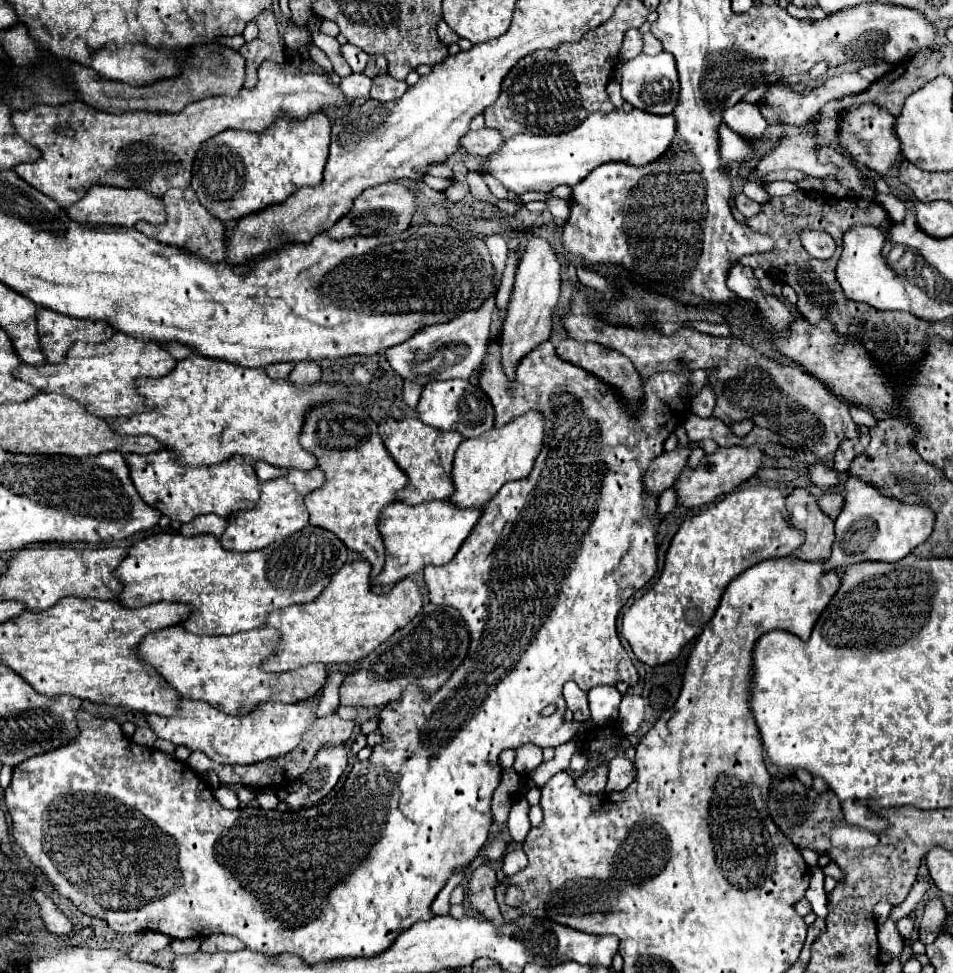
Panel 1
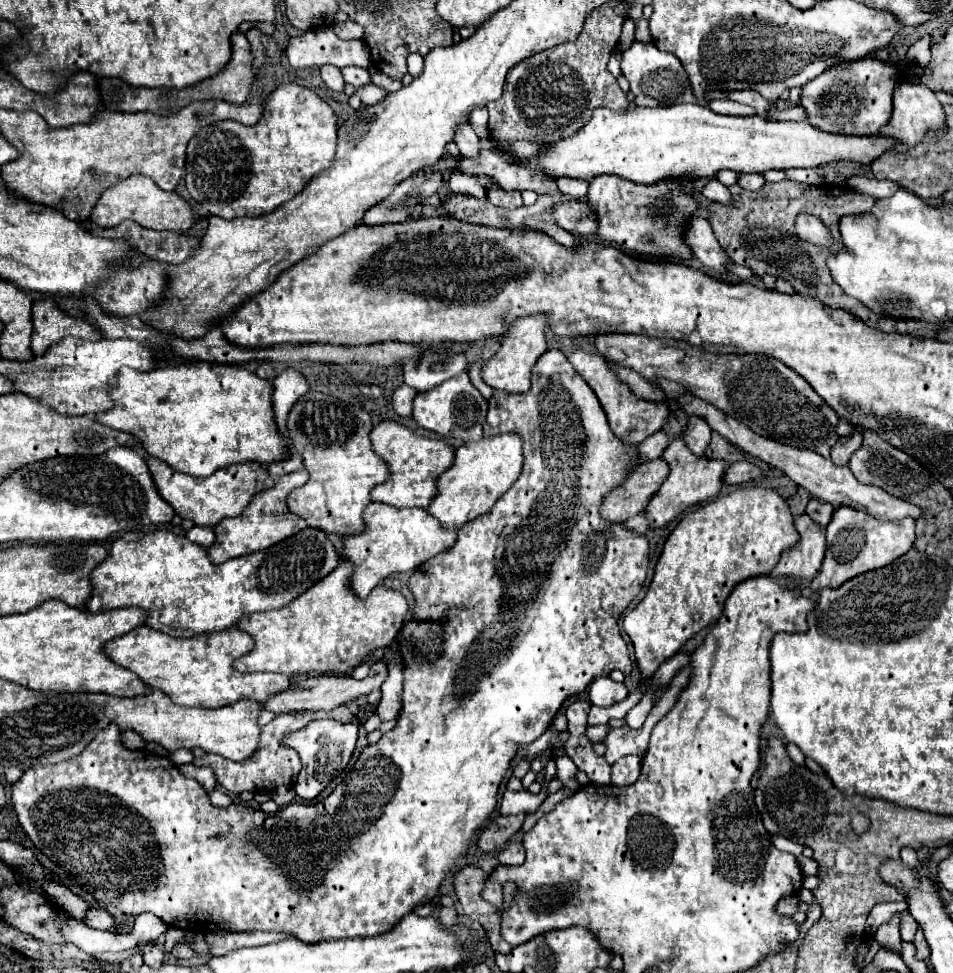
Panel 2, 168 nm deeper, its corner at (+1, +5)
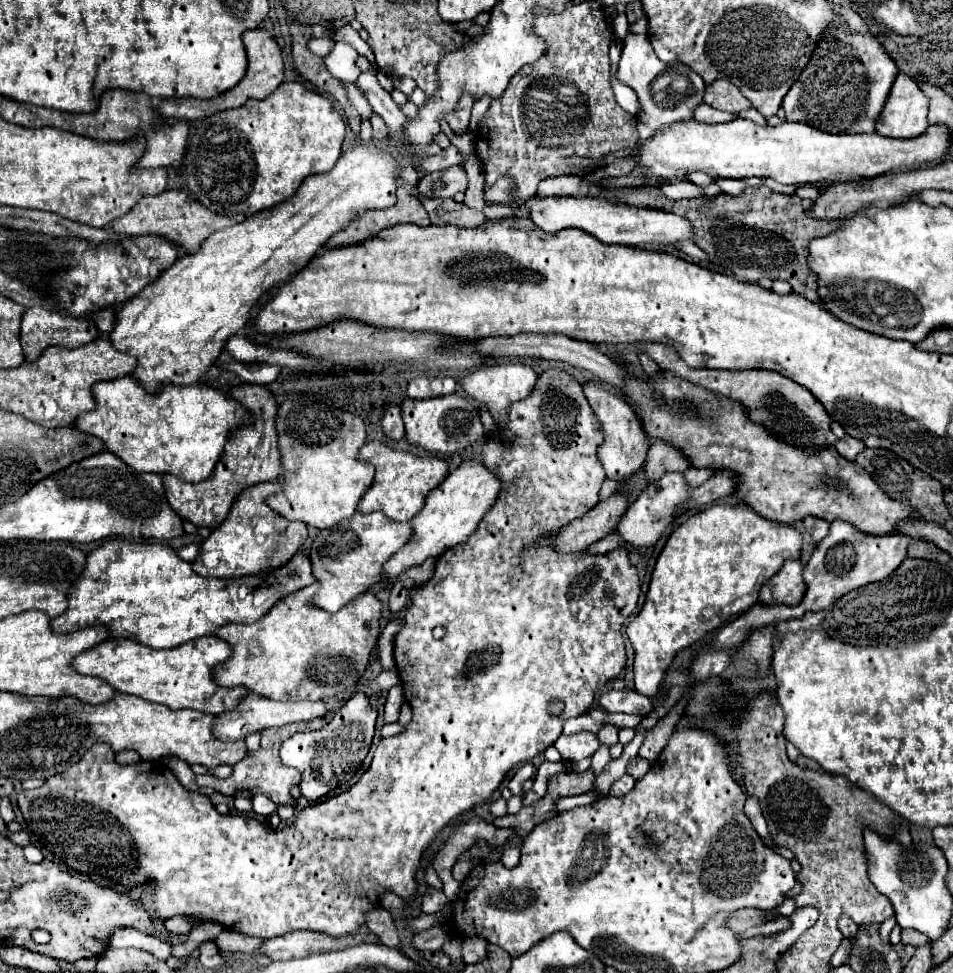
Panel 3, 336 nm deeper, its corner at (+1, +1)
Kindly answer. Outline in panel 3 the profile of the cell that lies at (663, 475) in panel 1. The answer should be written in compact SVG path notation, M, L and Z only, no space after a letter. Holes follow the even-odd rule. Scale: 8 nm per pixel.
M620 492L612 494L606 500L600 500L582 518L572 520L558 532L558 538L554 540L554 548L558 552L578 552L606 538L618 528L620 518L628 510L628 506L630 506L630 496Z

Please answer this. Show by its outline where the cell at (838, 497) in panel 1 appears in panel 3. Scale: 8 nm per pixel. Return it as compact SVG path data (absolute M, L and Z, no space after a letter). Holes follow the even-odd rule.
M806 516L804 524L806 524L806 530L812 534L814 542L820 542L828 534L828 528L830 528L830 524L826 520L814 518L814 516Z

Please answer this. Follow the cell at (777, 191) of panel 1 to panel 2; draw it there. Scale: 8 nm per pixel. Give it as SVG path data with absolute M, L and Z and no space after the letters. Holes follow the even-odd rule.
M742 174L738 184L744 188L744 190L756 190L756 188L762 188L764 184L764 176L762 174Z

